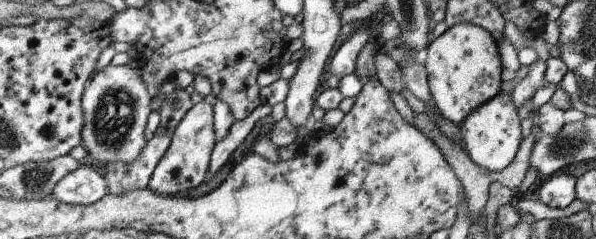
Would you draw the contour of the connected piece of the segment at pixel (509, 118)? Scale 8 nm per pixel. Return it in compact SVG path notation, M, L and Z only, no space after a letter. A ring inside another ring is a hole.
M499 93L495 98L490 99L483 106L477 107L467 115L465 121L459 126L461 128L464 149L469 154L475 165L484 167L490 174L505 169L517 153L521 145L521 125L519 115L513 103L510 93Z

